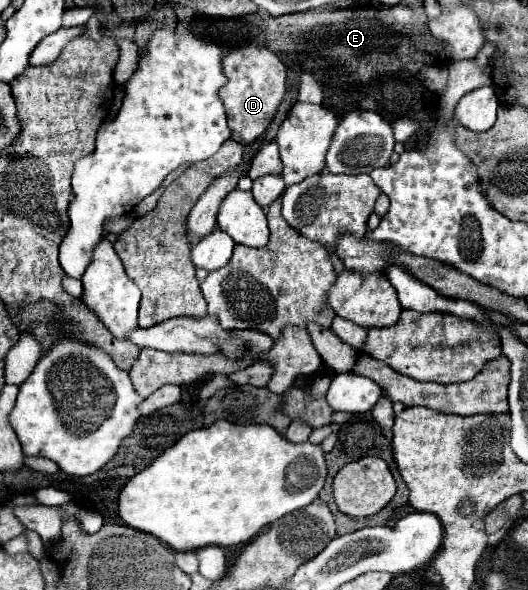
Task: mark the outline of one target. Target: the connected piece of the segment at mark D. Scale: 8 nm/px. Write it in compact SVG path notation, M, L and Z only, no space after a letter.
M243 46L225 56L223 74L227 76L227 84L219 90L219 98L225 106L229 128L239 136L241 142L251 144L269 128L279 104L285 98L287 68L269 48Z

